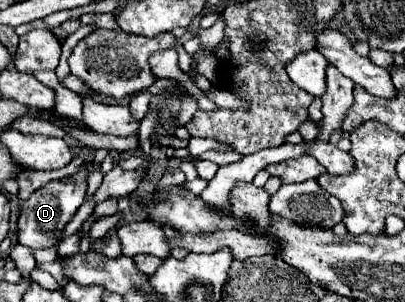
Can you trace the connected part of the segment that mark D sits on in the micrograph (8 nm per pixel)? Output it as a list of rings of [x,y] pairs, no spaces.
[[[81,165],[77,173],[49,181],[47,185],[39,187],[23,205],[21,215],[19,215],[19,243],[31,247],[31,249],[41,249],[41,247],[51,247],[59,243],[61,231],[67,225],[67,221],[73,217],[73,213],[83,205],[85,195],[87,195],[87,165]]]

